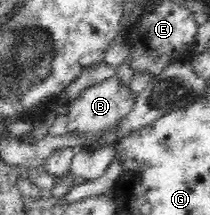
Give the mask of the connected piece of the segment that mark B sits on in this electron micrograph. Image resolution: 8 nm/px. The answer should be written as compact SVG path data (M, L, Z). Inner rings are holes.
M113 75L96 85L91 85L82 91L76 99L67 102L67 112L57 114L48 134L63 136L67 132L84 132L84 136L101 136L101 132L109 132L121 118L125 118L133 104L136 96L129 90L130 85L124 84L117 75Z

